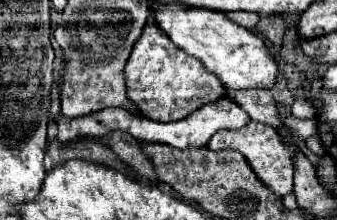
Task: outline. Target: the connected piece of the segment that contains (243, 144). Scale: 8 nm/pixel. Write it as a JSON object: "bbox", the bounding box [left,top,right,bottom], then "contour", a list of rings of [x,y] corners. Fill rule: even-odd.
{"bbox":[207,122,299,196],"contour":[[[251,122],[245,130],[219,130],[207,144],[209,150],[237,150],[245,156],[247,164],[255,172],[255,176],[277,196],[285,196],[293,190],[293,156],[299,150],[297,144],[285,144],[281,134],[267,124]]]}

